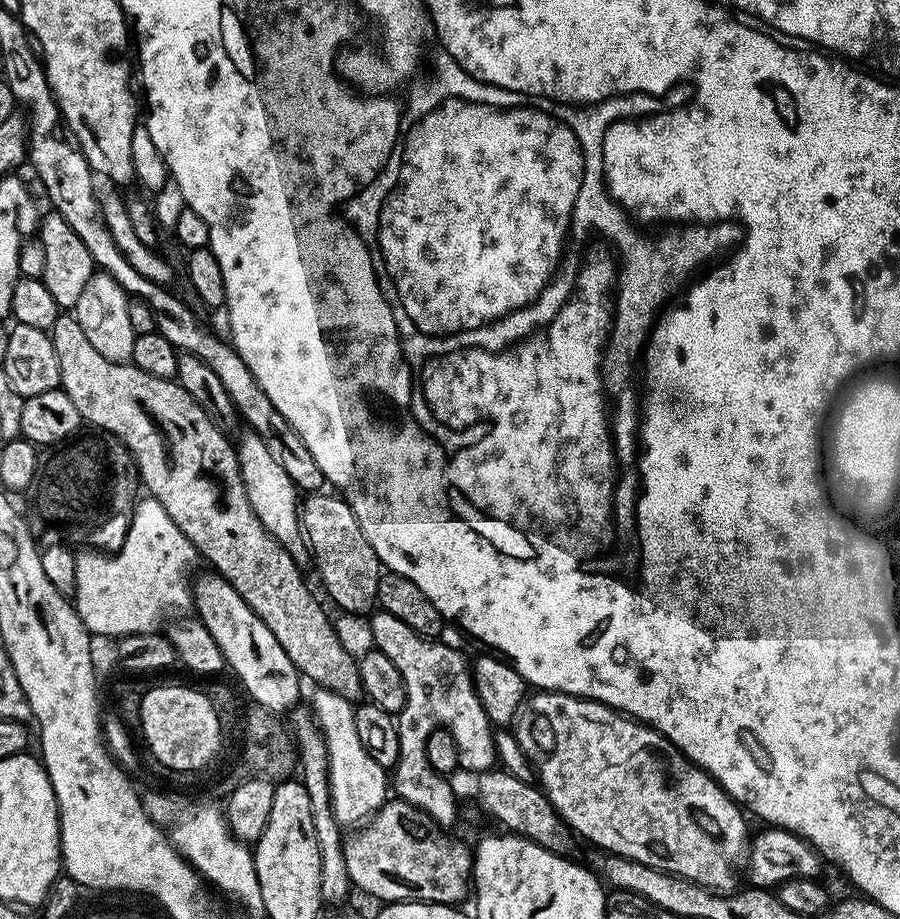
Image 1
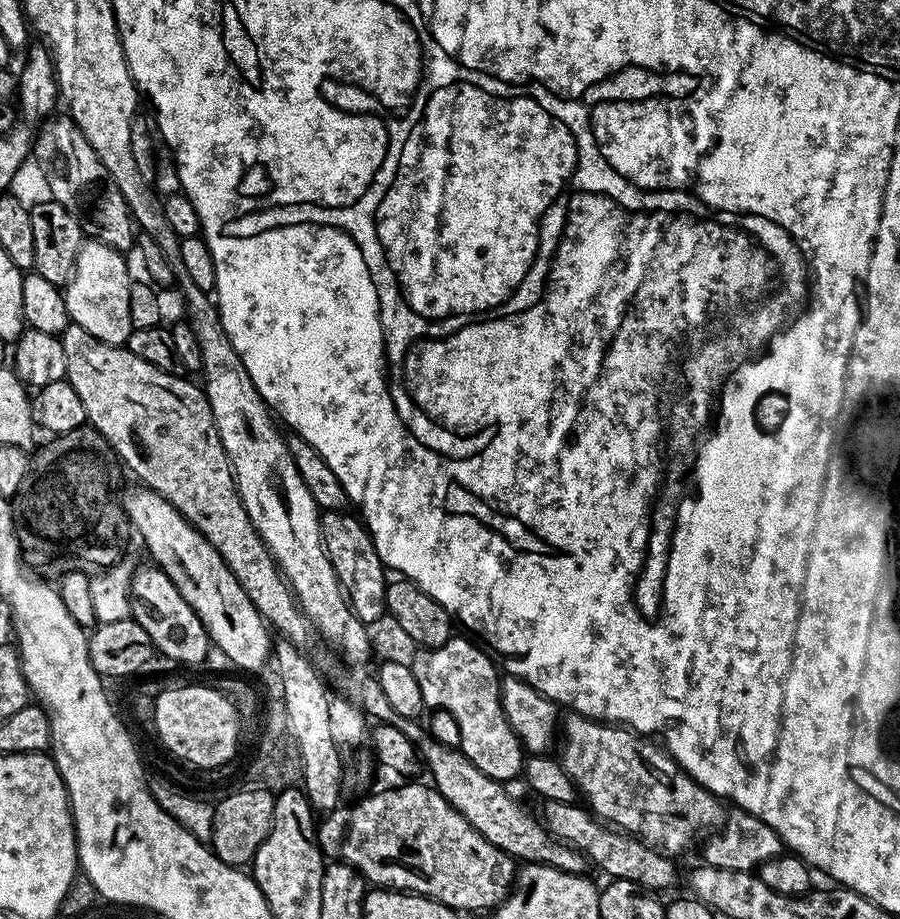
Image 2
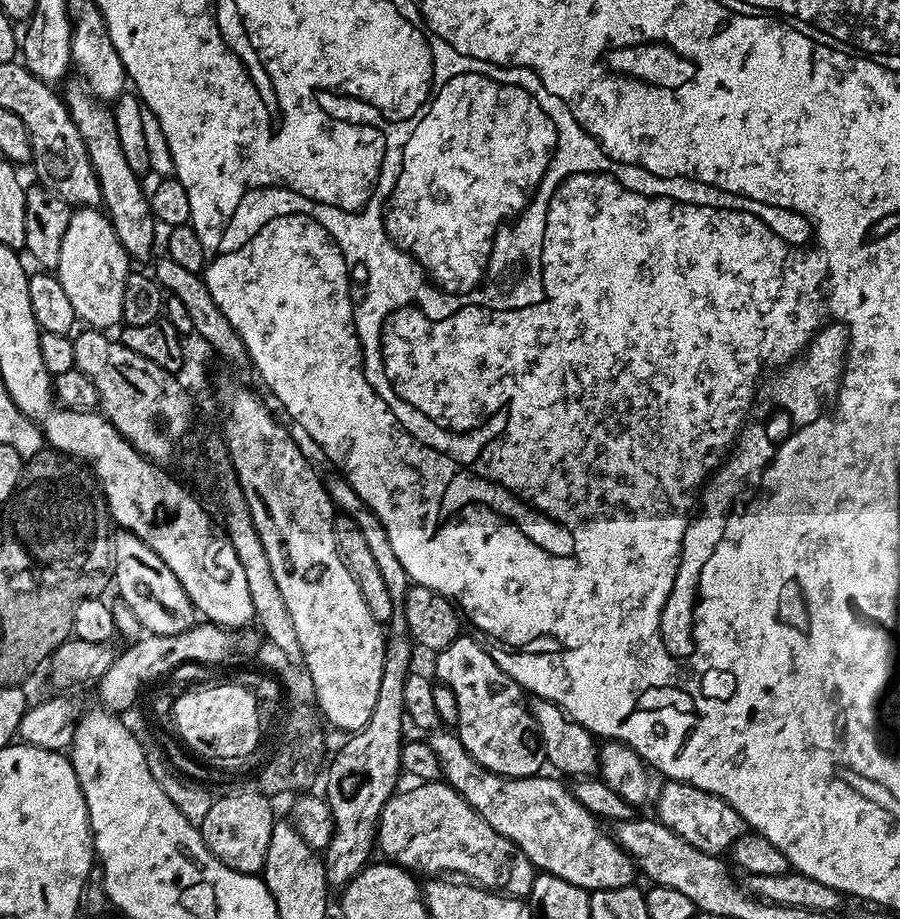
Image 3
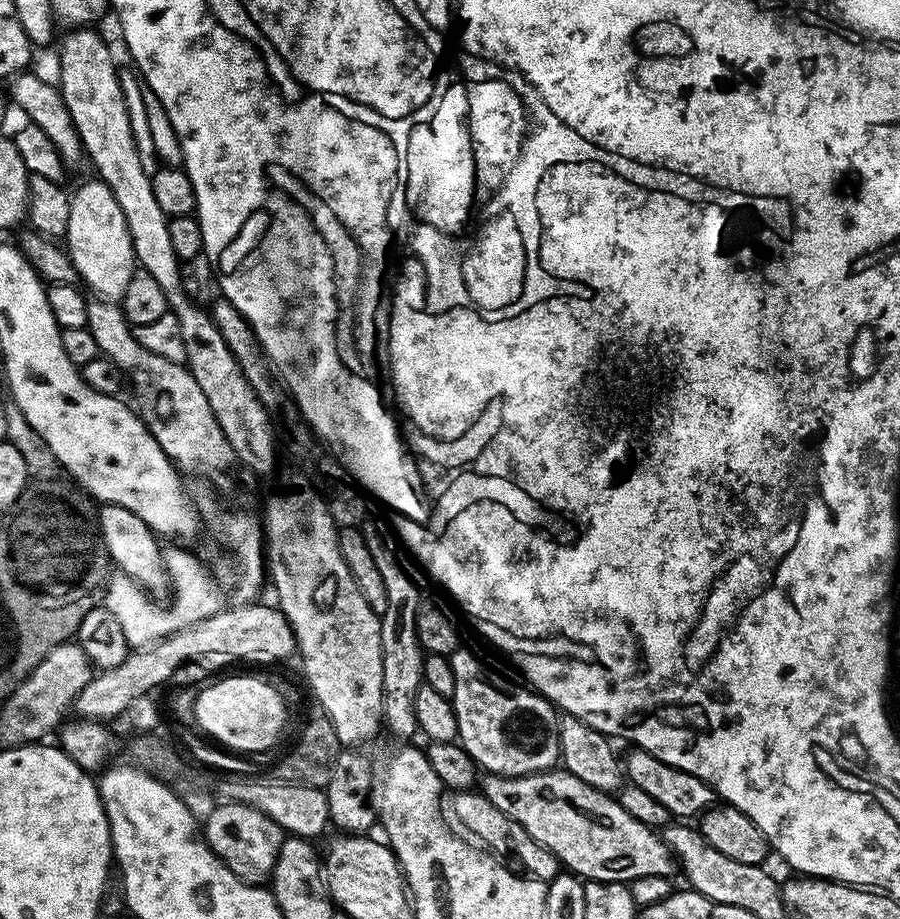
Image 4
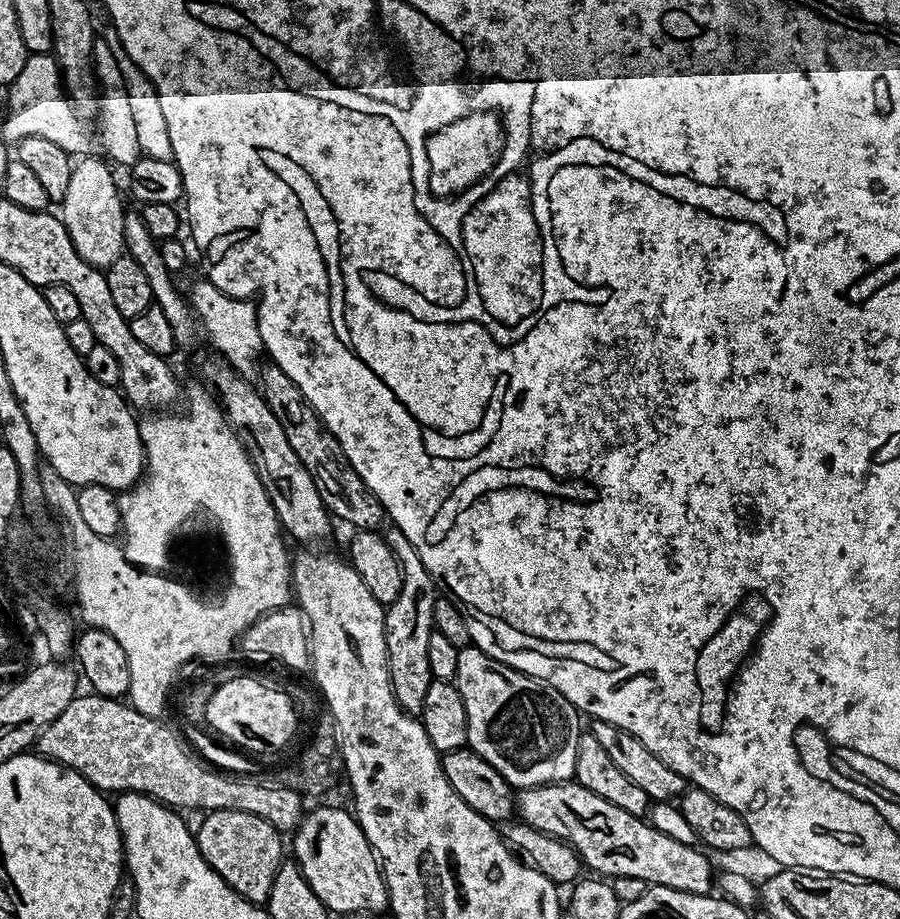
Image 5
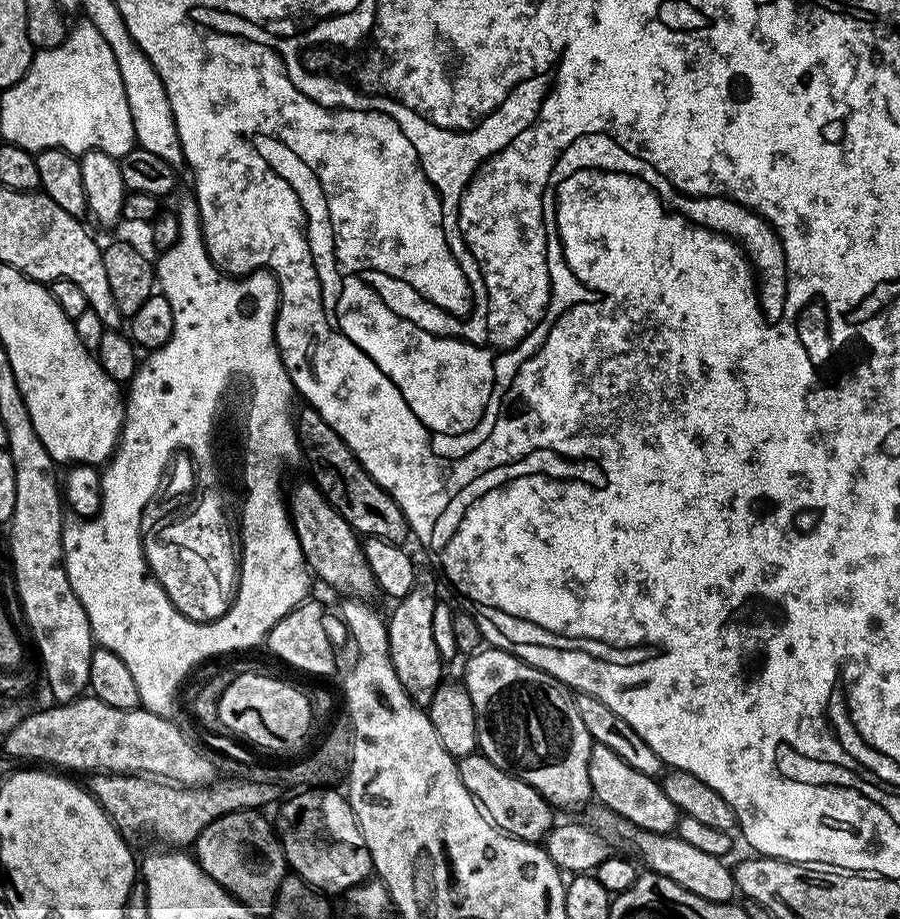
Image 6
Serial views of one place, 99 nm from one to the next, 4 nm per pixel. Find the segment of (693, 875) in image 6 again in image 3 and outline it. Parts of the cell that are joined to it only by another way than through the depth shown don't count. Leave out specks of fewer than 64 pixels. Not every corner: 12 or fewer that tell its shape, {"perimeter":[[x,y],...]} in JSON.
{"perimeter":[[427,733],[450,785],[532,867],[627,888],[632,857],[563,779],[499,776]]}

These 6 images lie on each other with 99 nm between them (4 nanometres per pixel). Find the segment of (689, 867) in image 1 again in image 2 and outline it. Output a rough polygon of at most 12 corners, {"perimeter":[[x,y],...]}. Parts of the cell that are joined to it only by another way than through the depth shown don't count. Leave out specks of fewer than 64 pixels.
{"perimeter":[[569,711],[558,759],[596,819],[673,858],[721,801],[655,739]]}

